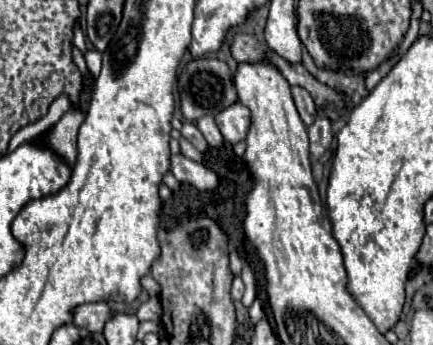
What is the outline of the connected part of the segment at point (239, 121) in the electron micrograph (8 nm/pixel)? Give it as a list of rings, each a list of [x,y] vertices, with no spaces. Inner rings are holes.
[[[235,102],[235,104],[227,106],[225,110],[221,110],[215,116],[215,124],[217,124],[219,132],[223,134],[225,142],[229,142],[229,144],[237,144],[237,142],[245,140],[249,120],[251,120],[249,110],[241,102]]]

